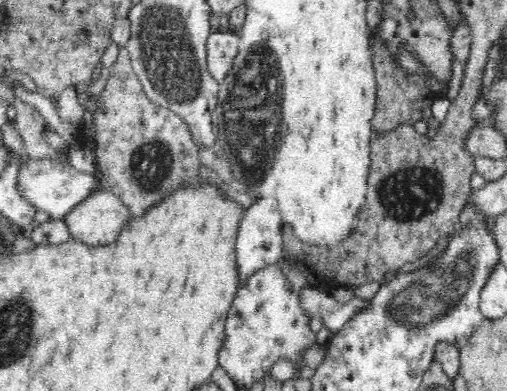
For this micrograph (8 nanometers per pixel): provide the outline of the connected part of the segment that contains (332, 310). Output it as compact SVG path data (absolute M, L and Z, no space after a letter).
M312 284L305 286L299 295L307 312L310 312L312 317L319 317L332 334L369 307L369 300L356 297L346 303L338 302L334 297L317 290Z

